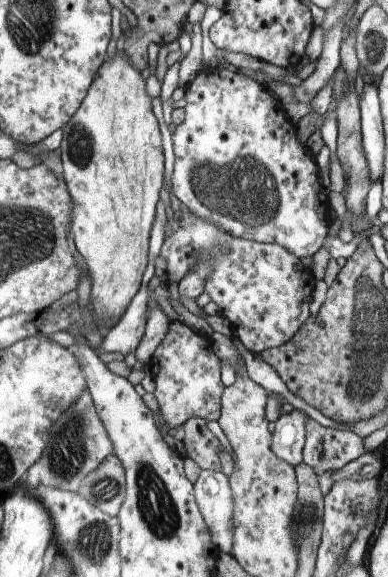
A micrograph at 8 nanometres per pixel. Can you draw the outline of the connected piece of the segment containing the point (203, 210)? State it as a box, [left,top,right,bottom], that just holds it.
[172,68,328,257]

